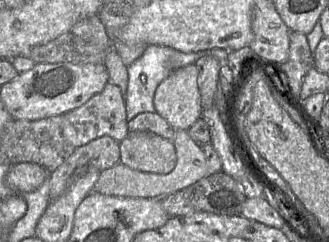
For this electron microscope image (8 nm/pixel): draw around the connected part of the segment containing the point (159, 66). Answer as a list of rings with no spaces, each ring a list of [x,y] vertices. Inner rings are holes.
[[[148,45],[143,54],[132,64],[127,66],[128,88],[124,96],[127,120],[129,121],[143,112],[155,112],[153,104],[155,91],[158,85],[173,71],[190,64],[195,64],[200,57],[206,54],[215,57],[220,62],[221,66],[221,64],[226,64],[228,53],[228,50],[222,48],[184,53],[167,46]]]

